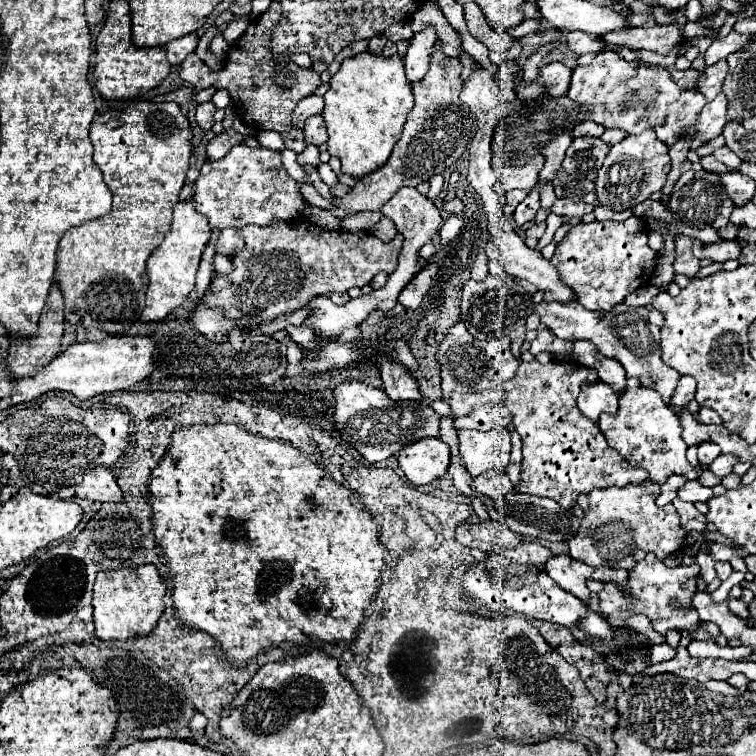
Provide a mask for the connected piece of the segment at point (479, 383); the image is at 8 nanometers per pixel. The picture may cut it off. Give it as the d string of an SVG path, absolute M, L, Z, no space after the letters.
M458 321L448 335L444 337L440 351L436 355L438 363L440 363L440 377L442 377L442 397L444 401L450 399L450 393L458 391L458 393L480 393L486 389L492 389L508 379L514 377L516 369L518 369L518 359L512 355L510 351L510 337L498 337L492 341L480 341L474 339L466 325L462 321Z

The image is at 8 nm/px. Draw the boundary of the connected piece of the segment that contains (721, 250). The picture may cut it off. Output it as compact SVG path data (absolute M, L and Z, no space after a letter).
M698 239L692 241L694 257L698 259L712 259L712 261L730 261L740 257L740 243L738 241L718 241L718 243L702 243Z

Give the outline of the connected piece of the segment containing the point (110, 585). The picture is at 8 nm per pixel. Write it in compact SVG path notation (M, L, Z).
M156 565L100 571L96 575L94 599L92 599L96 637L128 639L128 637L148 635L156 627L160 615L164 613L164 593L166 593L166 585Z

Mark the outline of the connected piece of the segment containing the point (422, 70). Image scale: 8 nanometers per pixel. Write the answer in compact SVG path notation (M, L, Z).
M428 27L422 33L414 35L414 41L408 47L406 57L404 57L406 77L408 77L410 83L420 81L420 77L426 75L426 69L430 65L430 53L432 53L434 41L436 41L436 33L434 33L432 27Z

